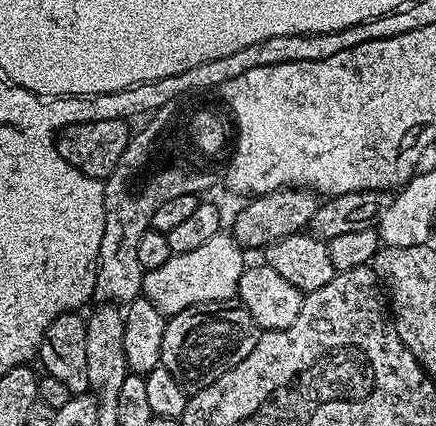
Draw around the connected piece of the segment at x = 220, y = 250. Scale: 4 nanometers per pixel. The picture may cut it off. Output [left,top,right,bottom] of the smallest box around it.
[148,232,246,318]

